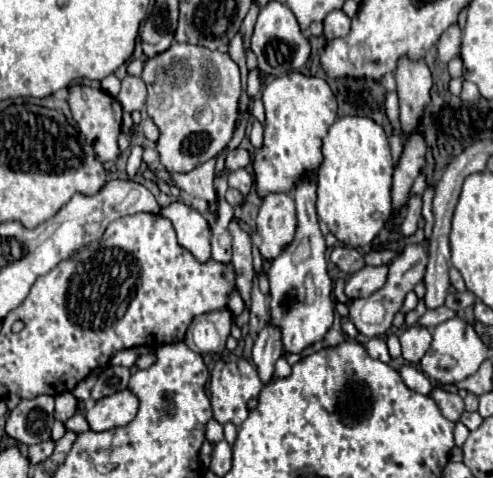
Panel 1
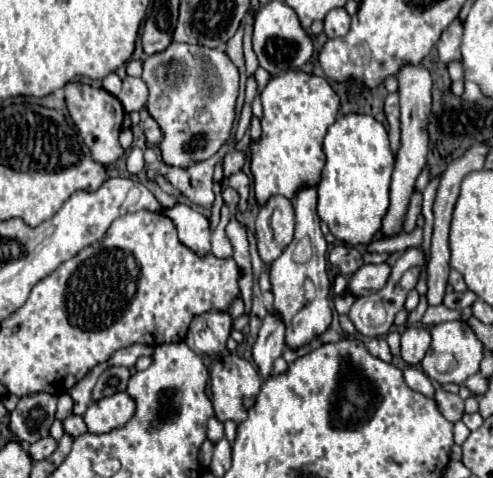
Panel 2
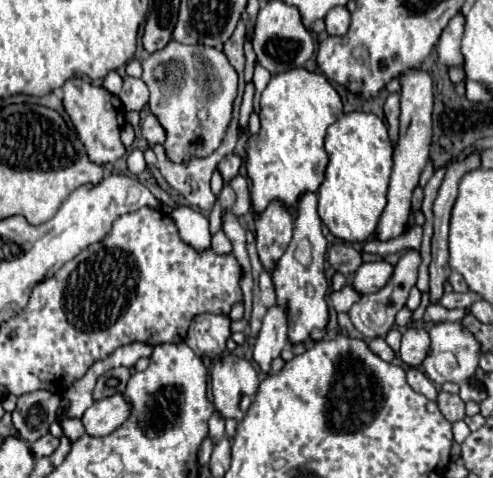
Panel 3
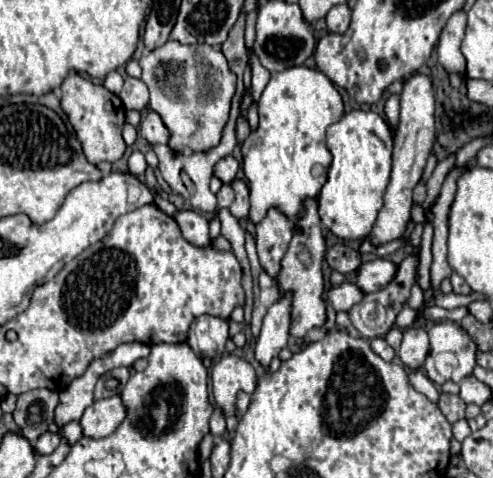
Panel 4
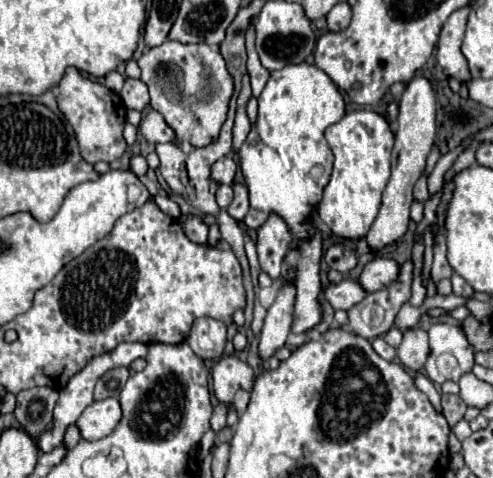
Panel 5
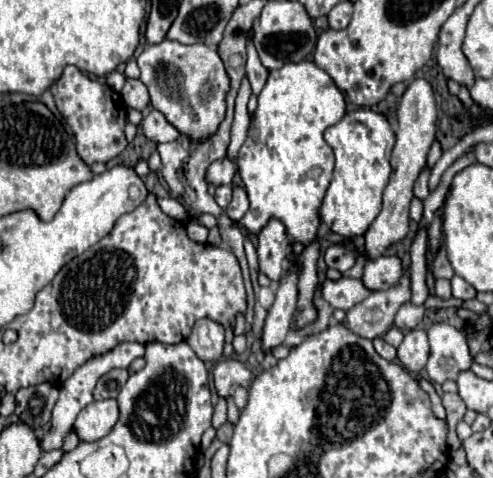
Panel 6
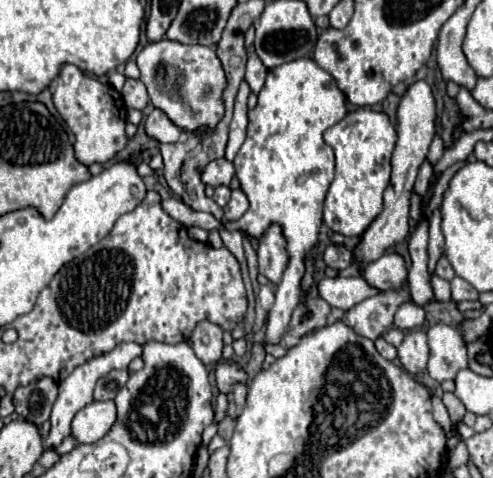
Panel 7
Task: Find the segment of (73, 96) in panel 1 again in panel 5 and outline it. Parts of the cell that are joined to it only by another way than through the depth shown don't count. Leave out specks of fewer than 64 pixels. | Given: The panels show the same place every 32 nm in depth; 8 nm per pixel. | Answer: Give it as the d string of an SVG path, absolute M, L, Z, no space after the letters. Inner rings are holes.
M68 68L58 84L58 108L70 122L80 154L88 164L96 164L100 160L112 162L120 158L126 150L126 140L122 136L124 124L126 124L126 108L120 96L112 90L108 90L100 82L92 82L90 78L84 78L76 68Z

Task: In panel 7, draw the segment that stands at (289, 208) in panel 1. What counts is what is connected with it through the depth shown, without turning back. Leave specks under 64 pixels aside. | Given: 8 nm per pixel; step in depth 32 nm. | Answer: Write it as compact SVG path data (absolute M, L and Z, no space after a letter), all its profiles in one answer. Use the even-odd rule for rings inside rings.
M270 226L266 234L260 238L260 248L258 248L260 274L264 274L270 282L278 284L282 280L286 264L288 264L288 252L282 230L278 226Z

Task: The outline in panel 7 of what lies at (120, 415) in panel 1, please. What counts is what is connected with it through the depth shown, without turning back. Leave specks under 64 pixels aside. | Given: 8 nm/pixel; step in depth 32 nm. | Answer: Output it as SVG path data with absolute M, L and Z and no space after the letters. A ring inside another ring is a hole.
M112 400L92 402L74 416L70 436L78 444L94 444L100 438L104 438L104 434L108 434L114 422L116 422L116 406Z

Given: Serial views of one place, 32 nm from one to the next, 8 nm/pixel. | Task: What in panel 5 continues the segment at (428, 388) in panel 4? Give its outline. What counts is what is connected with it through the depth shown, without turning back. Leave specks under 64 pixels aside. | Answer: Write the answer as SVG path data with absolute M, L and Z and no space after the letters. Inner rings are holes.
M416 374L416 376L414 376L414 382L416 382L416 386L430 398L432 406L436 408L436 412L442 412L442 406L440 406L440 394L436 392L434 384L432 384L424 374Z

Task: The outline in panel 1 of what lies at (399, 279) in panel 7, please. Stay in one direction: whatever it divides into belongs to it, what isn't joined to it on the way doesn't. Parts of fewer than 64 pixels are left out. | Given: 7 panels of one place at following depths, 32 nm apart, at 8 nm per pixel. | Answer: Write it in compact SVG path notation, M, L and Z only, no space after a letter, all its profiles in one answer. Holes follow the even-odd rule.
M364 266L352 278L346 282L346 296L356 300L356 298L368 298L376 290L380 290L386 282L388 276L388 266Z

